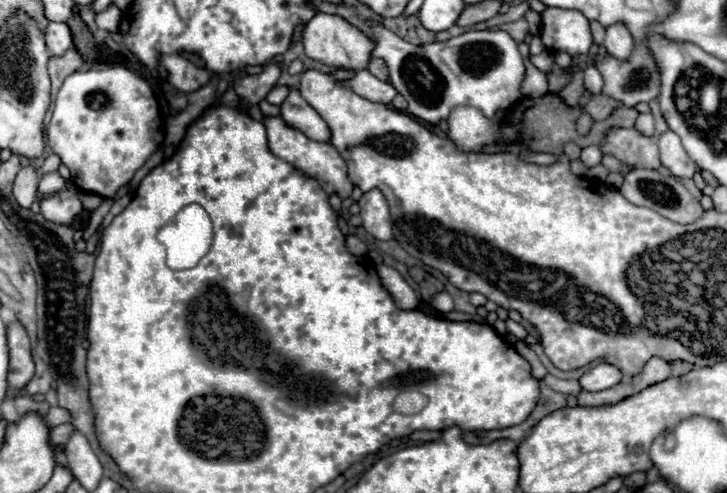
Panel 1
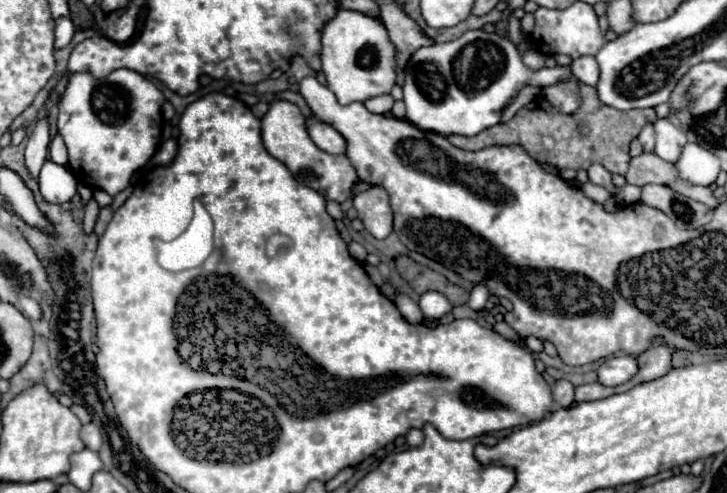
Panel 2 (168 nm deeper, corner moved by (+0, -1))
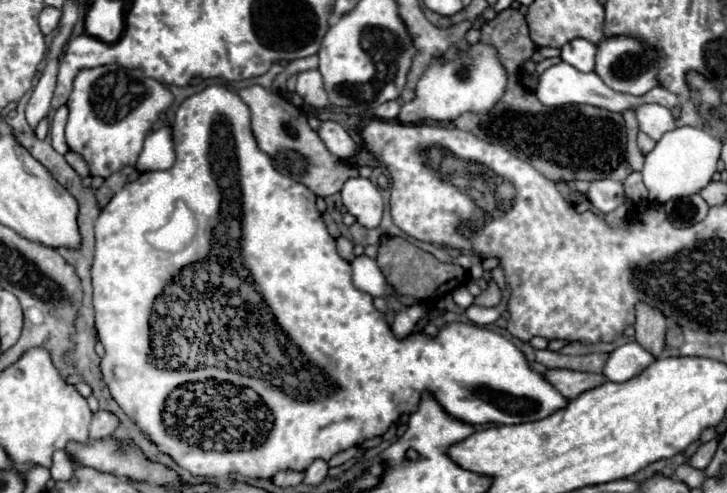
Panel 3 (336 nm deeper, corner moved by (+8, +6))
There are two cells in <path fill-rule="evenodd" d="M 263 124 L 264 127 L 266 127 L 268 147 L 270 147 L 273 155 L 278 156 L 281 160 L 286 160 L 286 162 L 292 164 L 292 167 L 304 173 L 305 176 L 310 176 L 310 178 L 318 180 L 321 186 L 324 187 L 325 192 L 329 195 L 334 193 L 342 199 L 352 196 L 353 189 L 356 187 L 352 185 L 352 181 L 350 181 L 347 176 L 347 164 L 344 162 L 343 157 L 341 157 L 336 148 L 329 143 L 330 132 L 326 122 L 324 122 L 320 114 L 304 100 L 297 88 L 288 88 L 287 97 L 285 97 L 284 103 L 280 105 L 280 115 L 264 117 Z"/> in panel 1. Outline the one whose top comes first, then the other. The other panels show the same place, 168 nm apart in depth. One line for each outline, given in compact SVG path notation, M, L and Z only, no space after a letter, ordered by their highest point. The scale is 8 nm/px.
M289 87L284 103L280 105L284 123L317 142L329 142L329 128L320 114L304 100L297 88Z
M279 116L264 117L263 124L266 127L268 147L273 155L278 156L281 160L286 160L305 176L318 180L329 195L334 193L342 199L352 196L353 189L356 187L352 185L352 181L347 176L347 164L332 144L308 138L300 130L285 124Z

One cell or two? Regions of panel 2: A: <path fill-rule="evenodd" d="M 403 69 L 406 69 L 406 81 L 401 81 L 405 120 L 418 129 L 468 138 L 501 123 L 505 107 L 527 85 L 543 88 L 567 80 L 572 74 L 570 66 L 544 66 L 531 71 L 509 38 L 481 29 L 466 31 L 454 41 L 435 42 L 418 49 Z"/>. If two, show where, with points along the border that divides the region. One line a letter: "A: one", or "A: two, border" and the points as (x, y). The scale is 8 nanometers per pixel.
A: one

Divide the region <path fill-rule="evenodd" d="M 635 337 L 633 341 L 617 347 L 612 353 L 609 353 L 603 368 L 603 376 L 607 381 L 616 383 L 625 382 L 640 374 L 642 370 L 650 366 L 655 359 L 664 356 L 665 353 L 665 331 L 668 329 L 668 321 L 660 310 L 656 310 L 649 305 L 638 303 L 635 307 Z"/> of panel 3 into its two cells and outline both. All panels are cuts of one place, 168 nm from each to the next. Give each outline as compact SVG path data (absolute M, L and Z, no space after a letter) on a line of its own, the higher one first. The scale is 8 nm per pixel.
M638 303L635 307L635 337L634 341L640 344L644 350L658 359L665 353L665 331L668 329L668 321L660 310L649 305Z
M634 340L628 341L609 353L603 368L603 376L607 381L625 382L640 374L654 360L652 354L644 350L640 344Z

